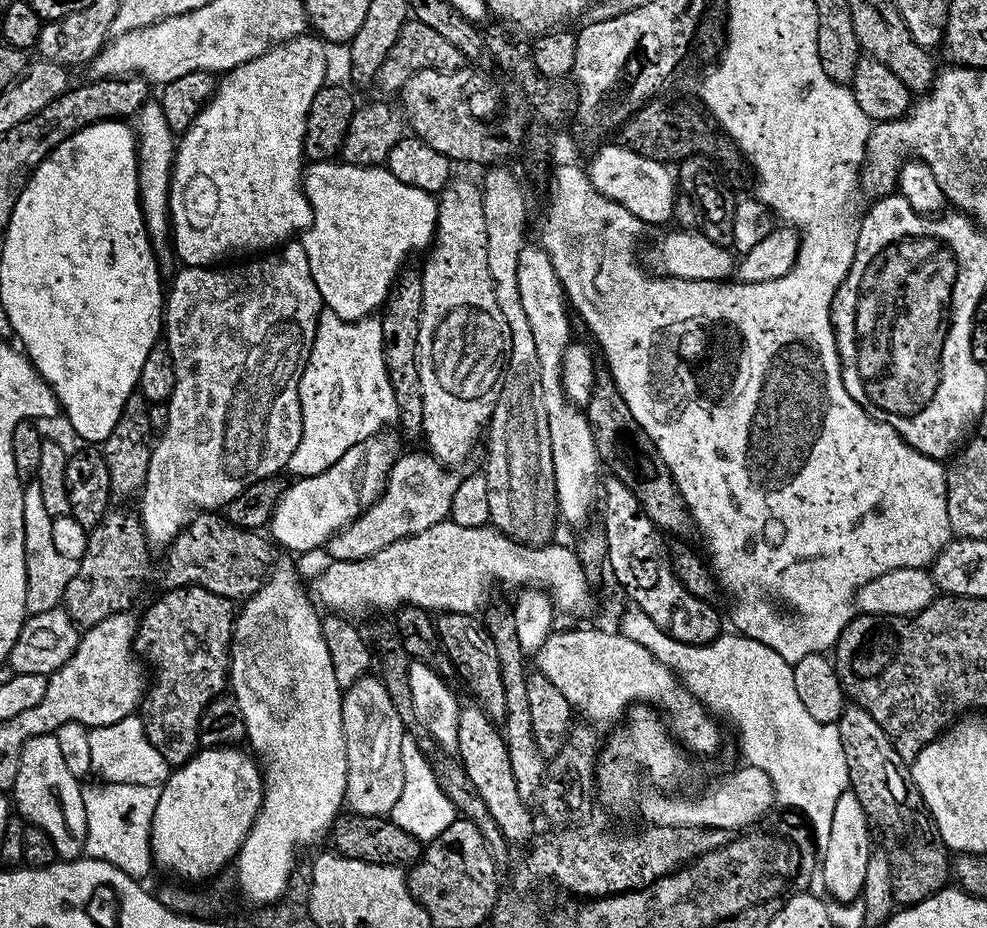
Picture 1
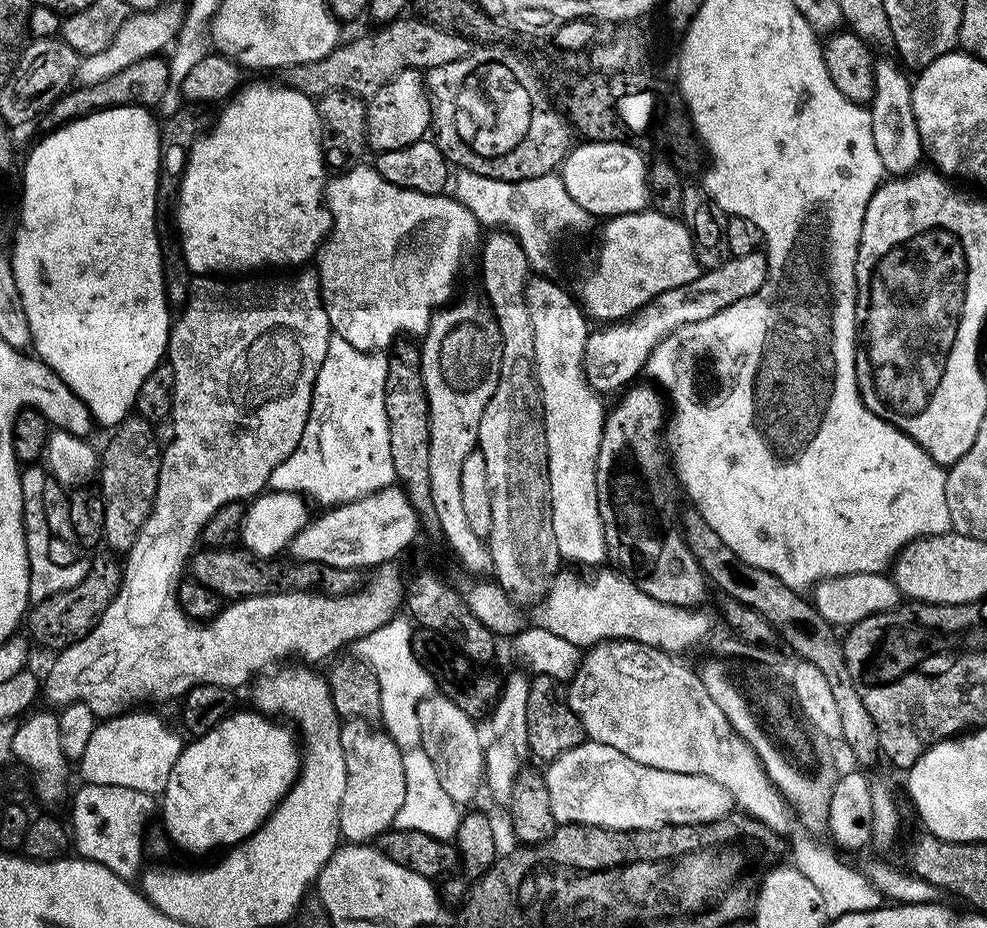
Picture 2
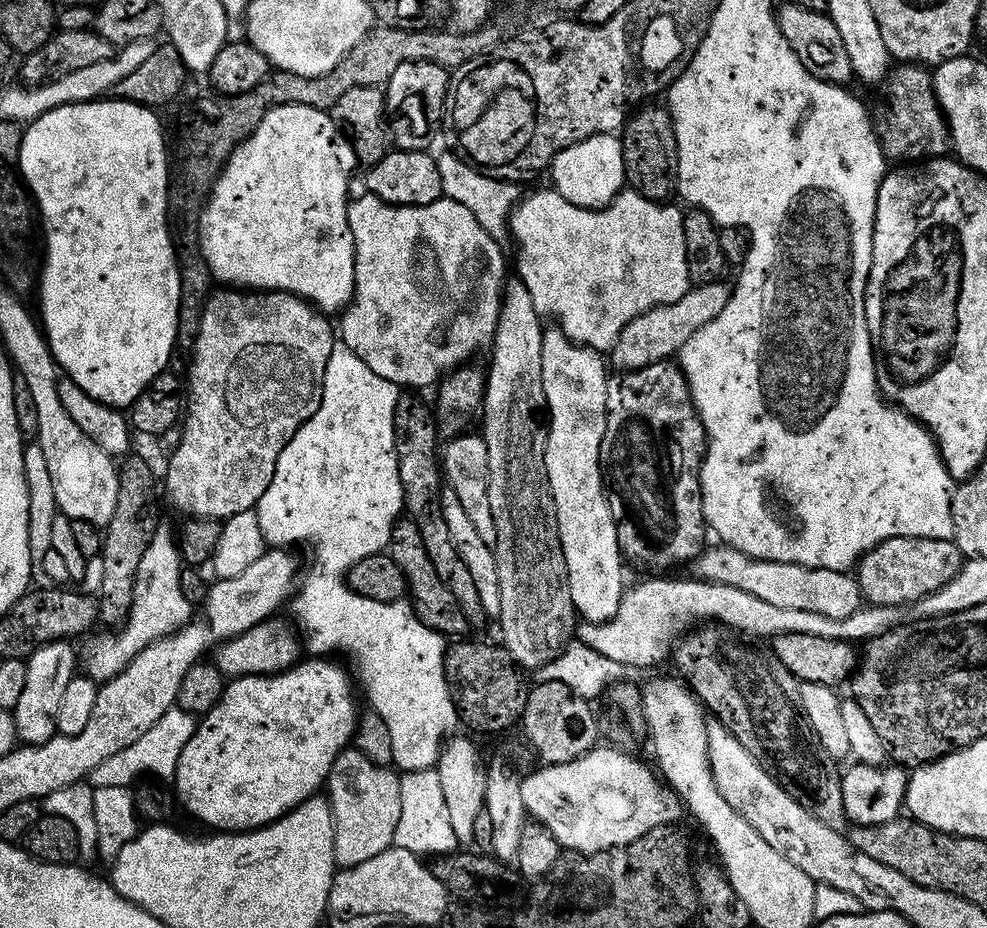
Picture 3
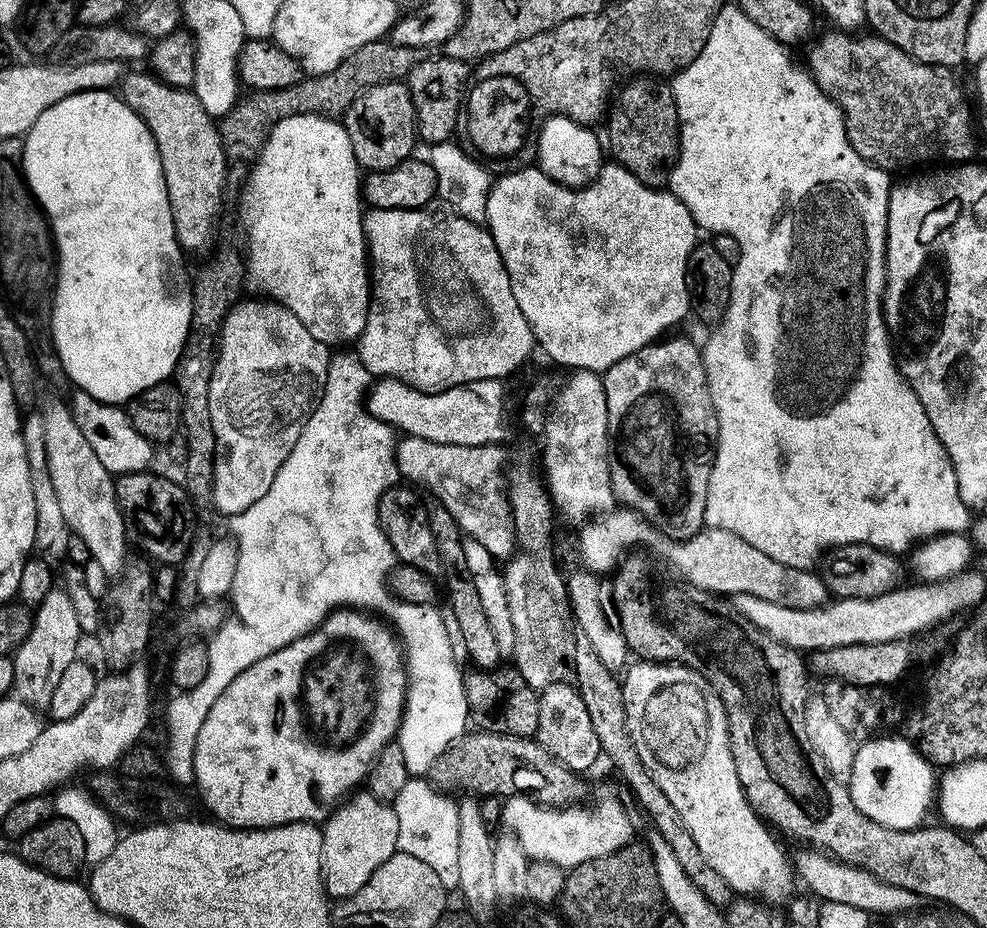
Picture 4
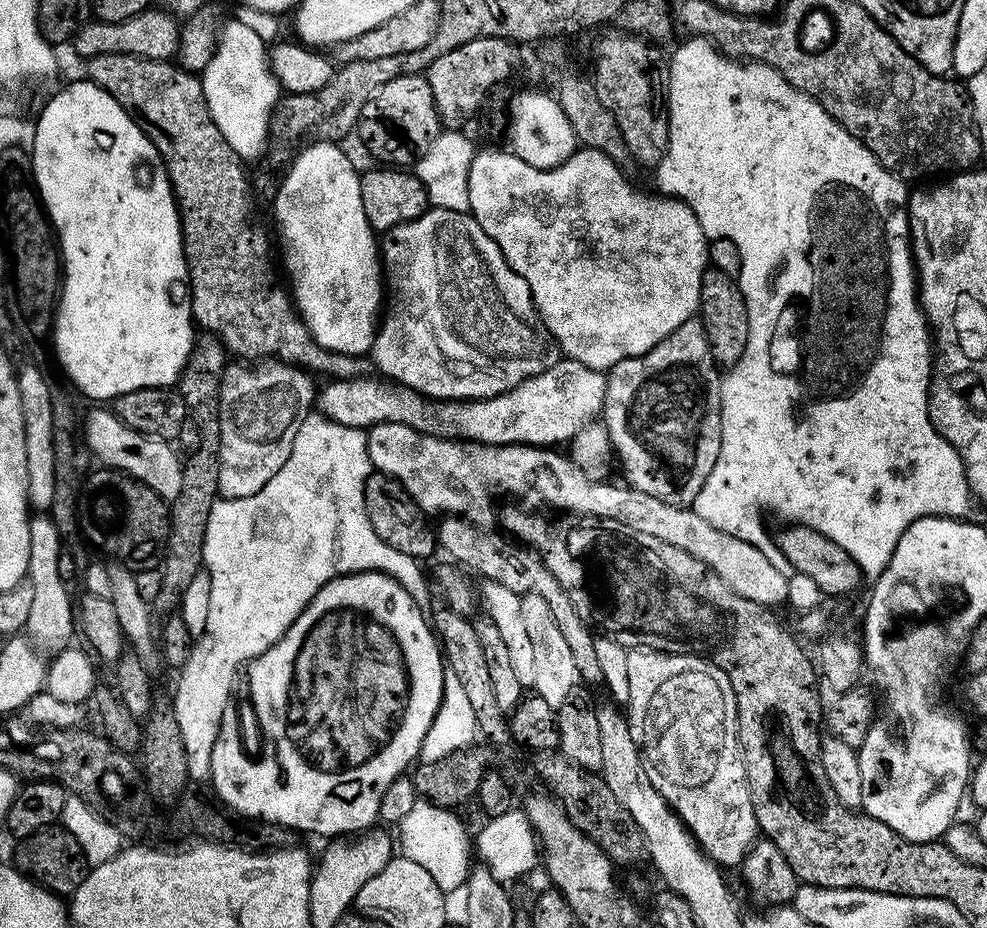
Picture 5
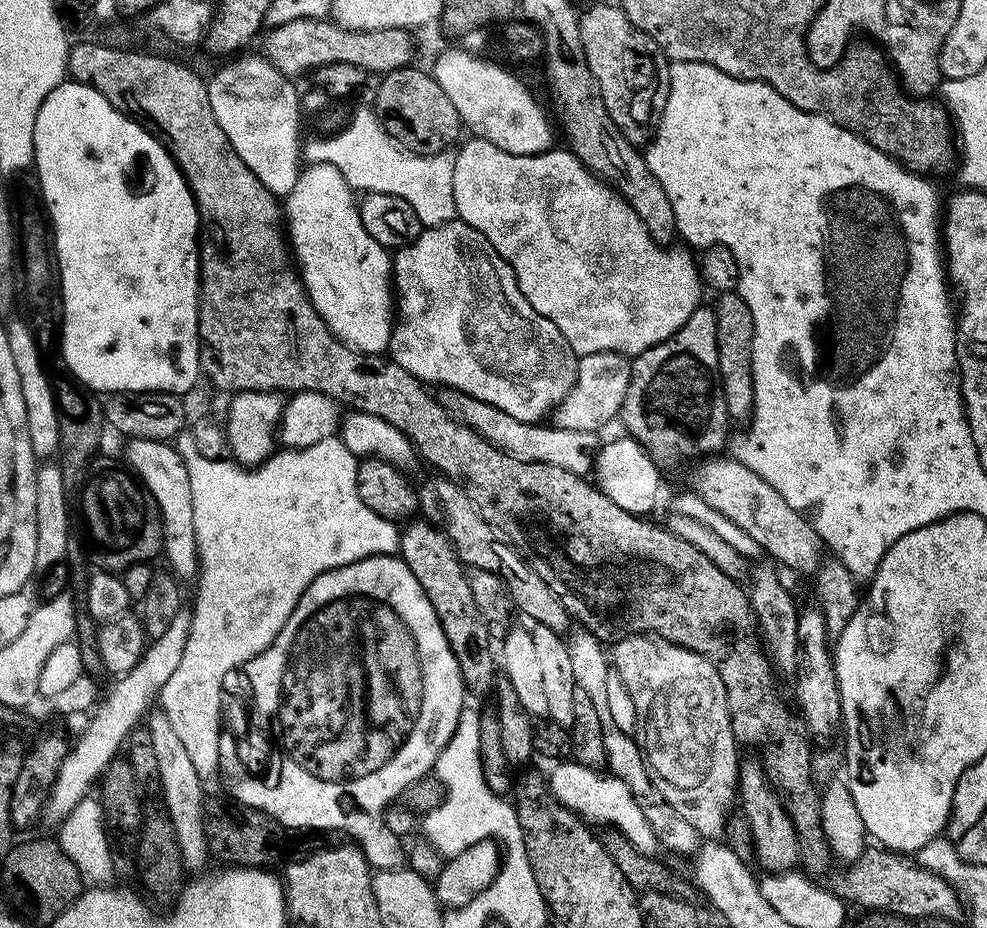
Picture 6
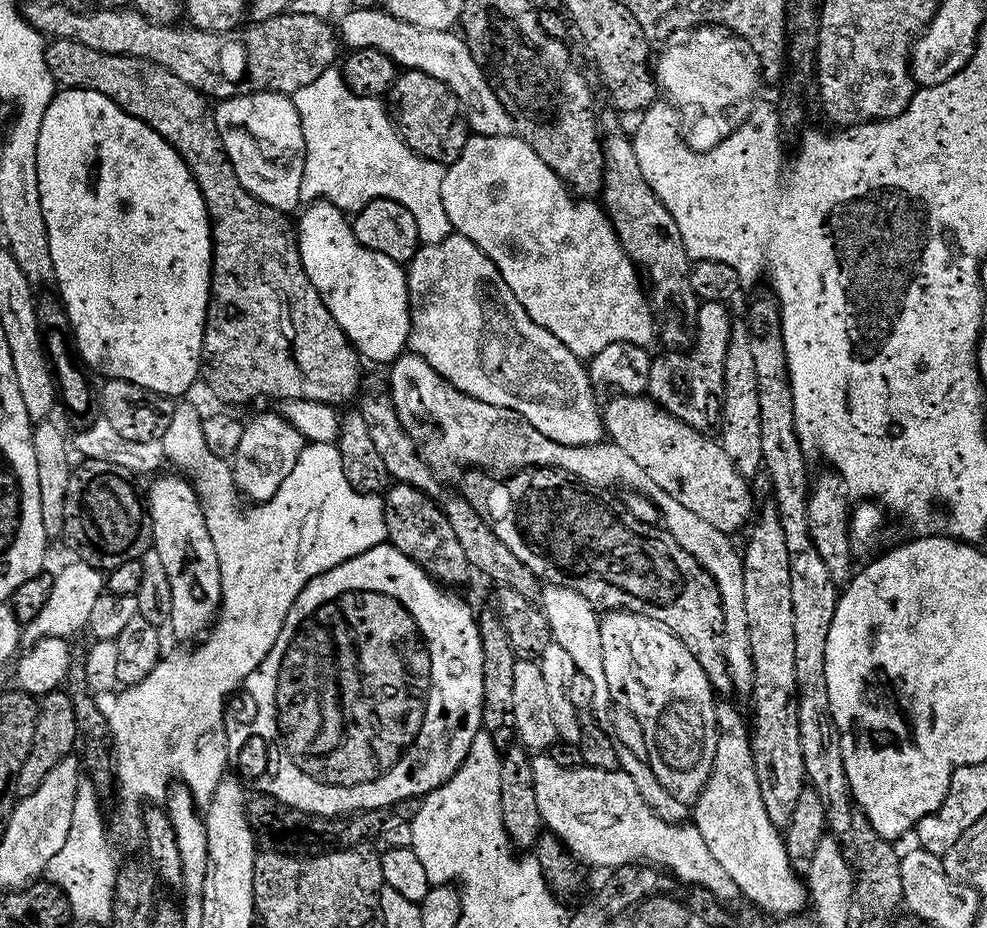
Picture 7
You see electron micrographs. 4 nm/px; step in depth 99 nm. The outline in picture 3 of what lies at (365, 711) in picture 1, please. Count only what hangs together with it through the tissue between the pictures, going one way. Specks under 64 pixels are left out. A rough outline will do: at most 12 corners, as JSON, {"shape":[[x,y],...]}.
{"shape":[[355,746],[328,771],[334,854],[393,845],[401,777]]}

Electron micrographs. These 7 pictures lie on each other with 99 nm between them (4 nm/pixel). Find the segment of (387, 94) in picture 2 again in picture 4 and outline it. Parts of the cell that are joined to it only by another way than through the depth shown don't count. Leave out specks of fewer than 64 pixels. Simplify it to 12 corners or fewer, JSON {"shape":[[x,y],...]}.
{"shape":[[449,56],[408,71],[425,145],[453,139],[470,68]]}

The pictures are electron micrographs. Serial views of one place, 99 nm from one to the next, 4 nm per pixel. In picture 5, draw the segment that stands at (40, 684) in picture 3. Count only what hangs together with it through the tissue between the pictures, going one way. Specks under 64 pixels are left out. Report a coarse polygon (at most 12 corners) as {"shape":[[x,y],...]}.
{"shape":[[30,519],[27,639],[44,654],[73,643],[74,600],[58,574],[60,527]]}

